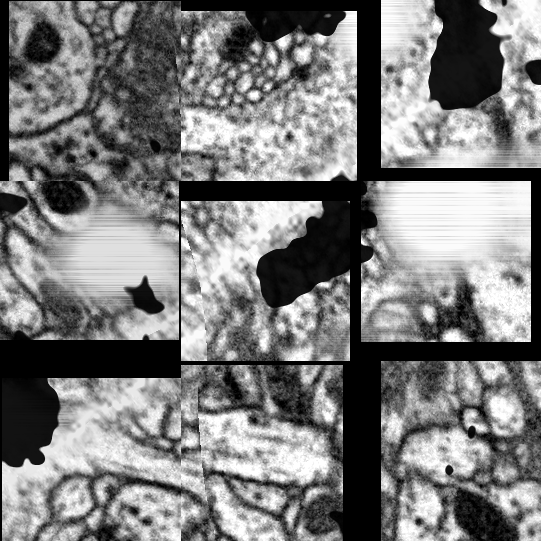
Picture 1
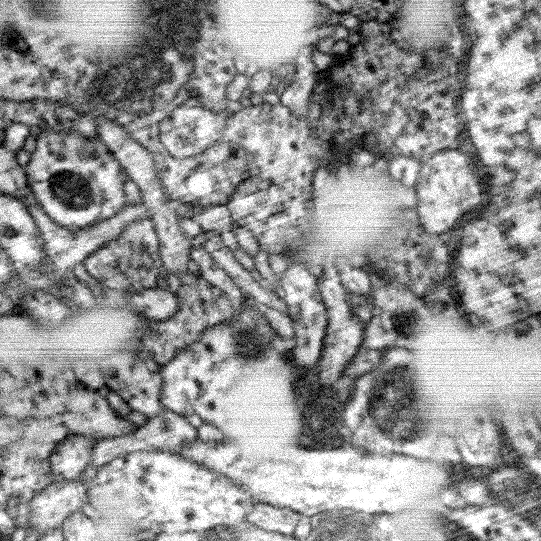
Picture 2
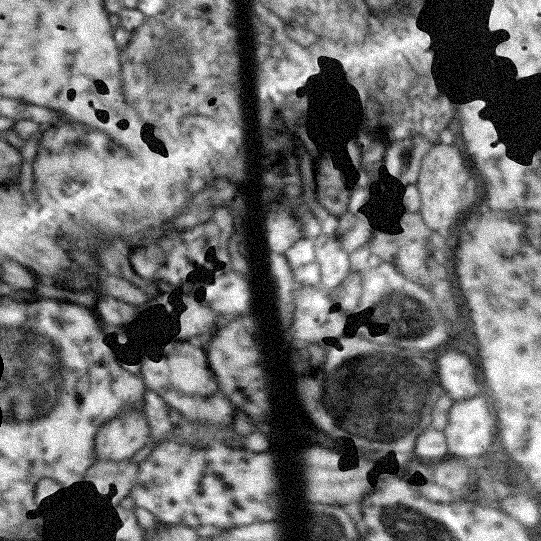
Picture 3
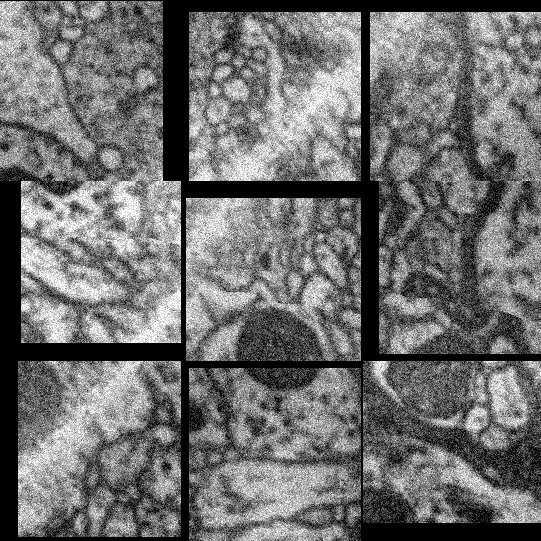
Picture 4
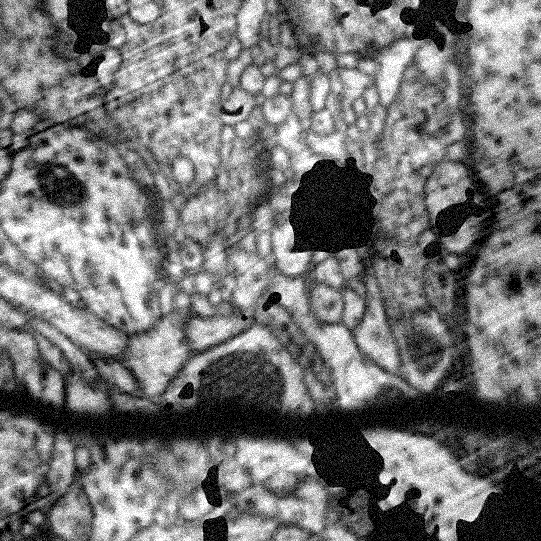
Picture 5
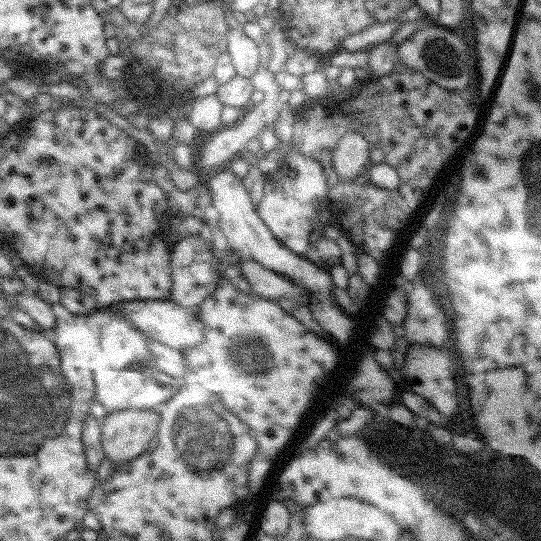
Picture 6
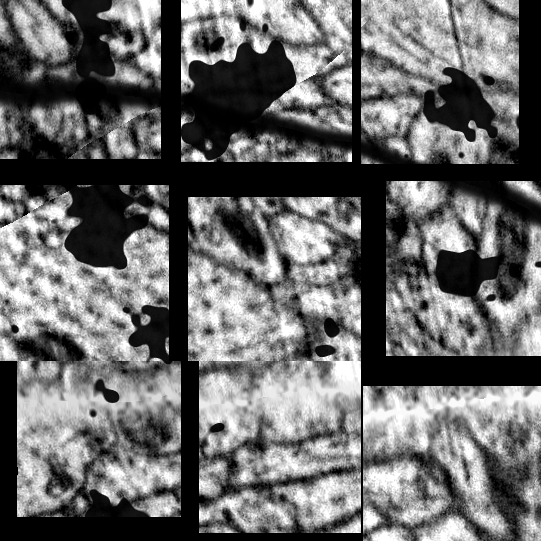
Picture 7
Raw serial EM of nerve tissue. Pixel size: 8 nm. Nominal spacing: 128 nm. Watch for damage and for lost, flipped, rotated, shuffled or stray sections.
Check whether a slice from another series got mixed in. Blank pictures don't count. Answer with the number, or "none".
7

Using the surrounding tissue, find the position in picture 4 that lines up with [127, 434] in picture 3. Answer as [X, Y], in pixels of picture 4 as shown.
[130, 426]

